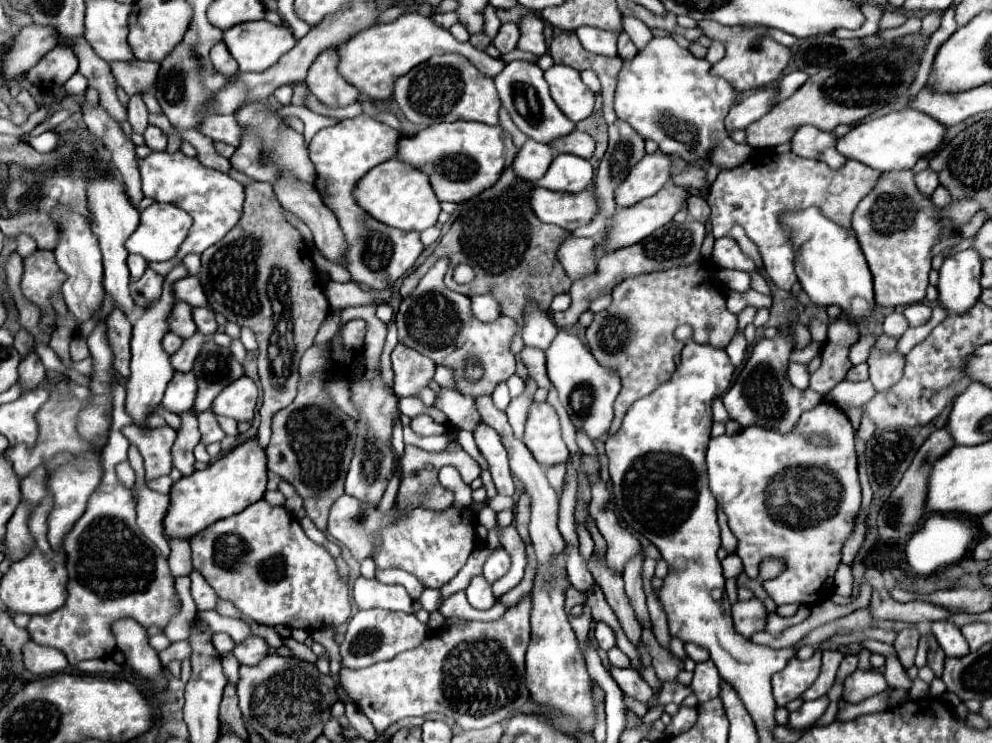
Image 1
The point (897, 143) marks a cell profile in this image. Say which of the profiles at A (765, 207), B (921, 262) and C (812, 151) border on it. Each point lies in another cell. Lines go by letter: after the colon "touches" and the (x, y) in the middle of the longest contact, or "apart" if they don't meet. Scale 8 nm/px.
A: touches (866, 164)
B: touches (898, 170)
C: touches (839, 151)

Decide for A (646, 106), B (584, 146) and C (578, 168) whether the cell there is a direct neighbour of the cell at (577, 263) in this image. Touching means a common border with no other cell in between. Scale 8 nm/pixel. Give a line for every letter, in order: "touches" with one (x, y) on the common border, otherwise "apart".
A: apart
B: apart
C: apart

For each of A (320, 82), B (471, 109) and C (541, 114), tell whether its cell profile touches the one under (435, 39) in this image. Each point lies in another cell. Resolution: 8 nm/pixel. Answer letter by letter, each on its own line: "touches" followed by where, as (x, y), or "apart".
A: touches (345, 77)
B: touches (434, 56)
C: touches (499, 71)

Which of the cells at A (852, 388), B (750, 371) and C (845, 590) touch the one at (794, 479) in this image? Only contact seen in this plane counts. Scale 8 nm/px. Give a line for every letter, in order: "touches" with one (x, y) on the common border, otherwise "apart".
A: touches (835, 405)
B: touches (783, 433)
C: touches (834, 575)

